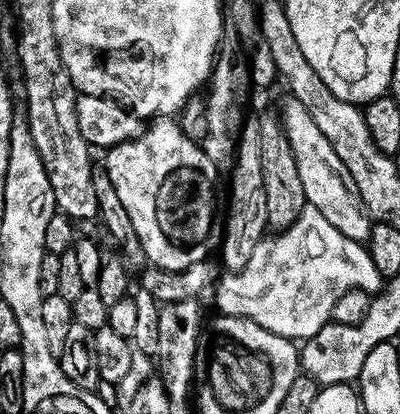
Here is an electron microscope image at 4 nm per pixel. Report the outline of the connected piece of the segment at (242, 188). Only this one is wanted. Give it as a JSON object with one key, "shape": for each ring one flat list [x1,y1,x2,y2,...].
{"shape":[[249,121,241,129,241,138,237,140,237,160,233,163,231,178,227,183,229,205,225,217,225,236,221,238,219,256,229,266,230,272,240,271,251,261,255,245,266,238,267,192,263,190,263,160,259,154,259,122]]}

